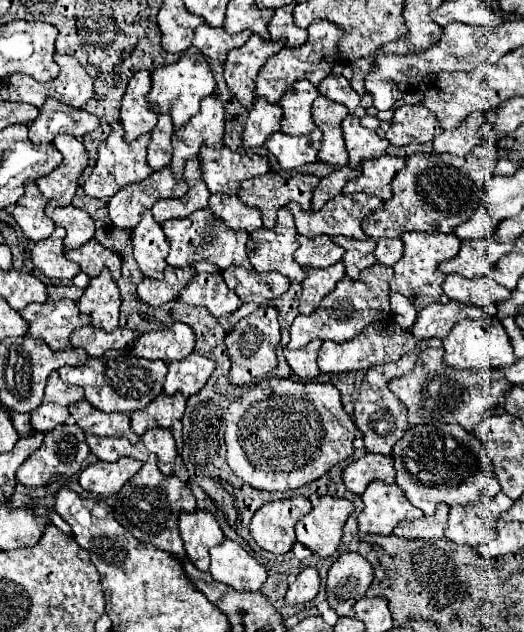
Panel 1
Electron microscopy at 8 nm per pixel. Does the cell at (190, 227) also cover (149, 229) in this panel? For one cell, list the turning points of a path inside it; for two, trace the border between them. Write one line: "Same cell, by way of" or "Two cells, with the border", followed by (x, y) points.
Two cells, with the border (161, 225), (161, 228), (165, 233), (165, 238), (167, 239), (167, 242), (169, 242), (170, 250), (168, 256), (165, 258), (165, 262), (168, 265)

